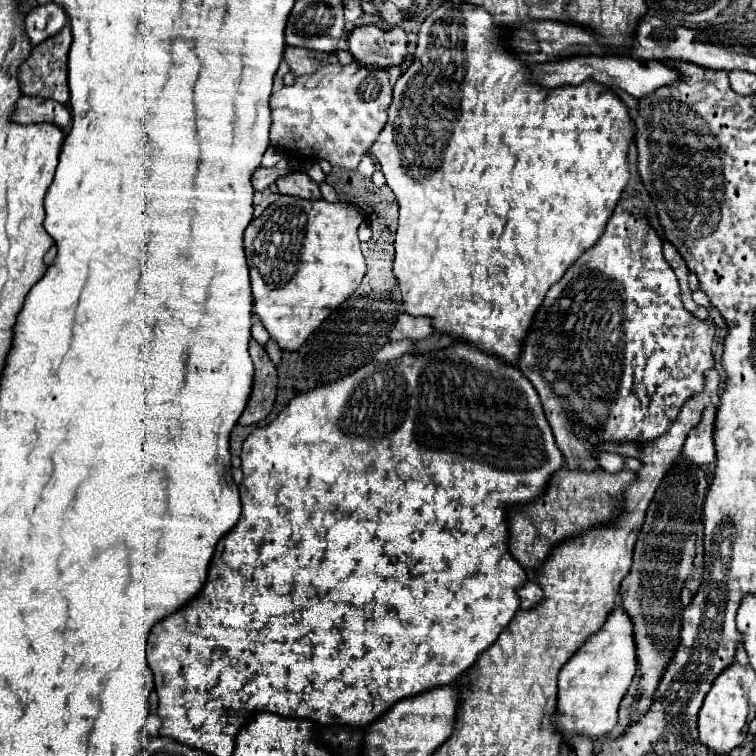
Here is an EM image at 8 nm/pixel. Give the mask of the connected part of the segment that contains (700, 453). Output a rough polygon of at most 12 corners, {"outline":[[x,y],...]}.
{"outline":[[717,408],[703,412],[687,436],[681,456],[693,464],[713,464],[713,422]]}

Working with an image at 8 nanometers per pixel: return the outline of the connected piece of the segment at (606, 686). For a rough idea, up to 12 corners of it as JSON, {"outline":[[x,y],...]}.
{"outline":[[617,604],[559,672],[563,740],[617,724],[637,658]]}

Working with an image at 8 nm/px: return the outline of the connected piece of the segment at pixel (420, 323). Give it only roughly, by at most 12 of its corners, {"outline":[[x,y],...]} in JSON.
{"outline":[[399,314],[391,340],[423,340],[433,334],[425,316]]}

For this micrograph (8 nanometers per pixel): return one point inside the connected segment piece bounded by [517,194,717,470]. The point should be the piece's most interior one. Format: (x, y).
(633, 356)

